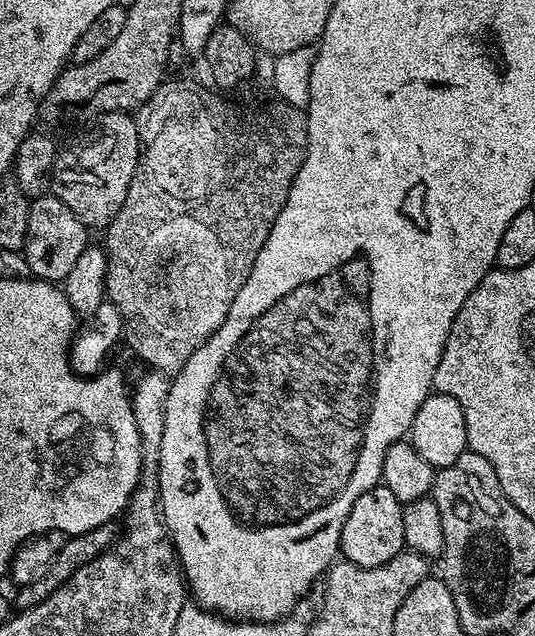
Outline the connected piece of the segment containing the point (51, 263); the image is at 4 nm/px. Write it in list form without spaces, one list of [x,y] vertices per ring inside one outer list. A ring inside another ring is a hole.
[[[55,196],[32,199],[29,203],[27,236],[25,237],[23,251],[25,263],[29,265],[29,274],[46,282],[64,283],[67,272],[71,272],[71,268],[75,268],[79,256],[83,256],[86,246],[90,245],[91,238],[89,238],[89,234],[90,231],[81,223],[79,216],[75,216],[75,212],[71,212],[71,208],[67,208],[67,204],[63,204],[63,200],[59,200]]]

